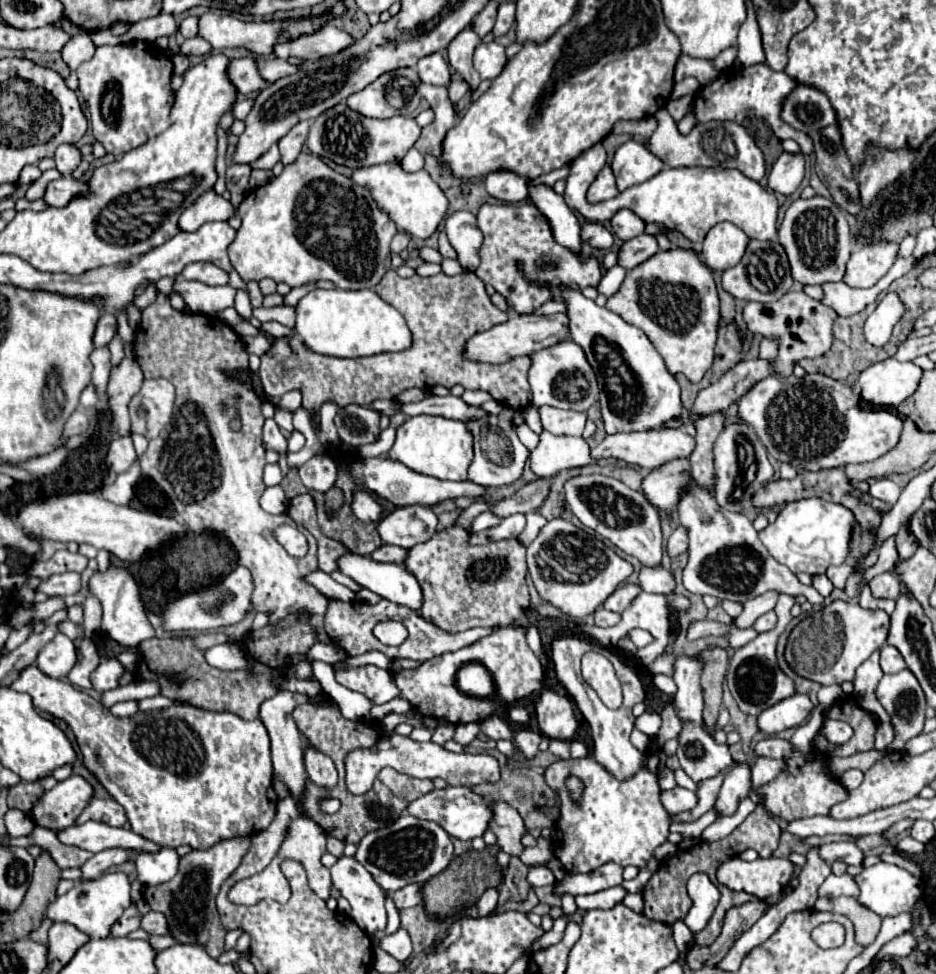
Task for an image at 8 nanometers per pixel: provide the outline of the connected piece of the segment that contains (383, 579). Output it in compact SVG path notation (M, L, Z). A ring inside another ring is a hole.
M346 554L338 560L338 566L342 574L350 576L370 592L410 610L422 608L422 588L406 566L382 564L358 554Z

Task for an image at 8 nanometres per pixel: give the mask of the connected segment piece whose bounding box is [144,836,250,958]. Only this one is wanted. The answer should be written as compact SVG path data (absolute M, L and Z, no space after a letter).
M234 836L216 842L206 850L192 850L190 854L180 858L178 874L164 884L146 886L144 900L150 904L152 910L166 914L170 918L170 934L182 944L202 942L206 944L206 952L212 958L218 958L224 952L224 938L226 928L222 926L220 914L216 910L216 894L220 884L240 866L242 858L250 850L250 836Z

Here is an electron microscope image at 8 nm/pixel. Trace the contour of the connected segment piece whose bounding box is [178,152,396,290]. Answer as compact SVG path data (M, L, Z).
M302 152L296 162L284 166L280 176L272 178L260 190L252 190L240 204L238 210L224 200L222 196L214 194L214 190L206 192L194 206L186 208L178 220L178 226L184 232L194 232L204 222L216 220L230 220L234 214L242 218L242 226L228 248L230 262L238 270L244 282L262 278L272 278L274 282L284 282L288 286L302 286L304 282L318 282L318 280L332 280L338 288L344 290L362 290L376 286L382 276L390 270L390 240L396 234L396 224L390 216L378 208L370 192L350 178L334 172L328 168L321 157Z

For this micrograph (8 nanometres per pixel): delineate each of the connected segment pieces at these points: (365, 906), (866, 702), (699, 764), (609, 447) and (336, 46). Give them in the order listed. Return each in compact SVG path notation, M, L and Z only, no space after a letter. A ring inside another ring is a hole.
M340 858L330 868L332 884L350 902L350 918L372 936L376 930L386 928L384 890L374 882L372 874L354 858Z
M878 650L864 662L858 666L856 670L856 678L854 678L854 698L858 702L860 708L868 710L868 712L874 712L878 714L878 718L881 723L890 724L890 716L887 712L882 710L878 698L876 698L876 686L882 678L882 670L880 670L880 664L878 664Z
M692 654L692 656L678 658L678 662L674 664L674 676L672 676L676 686L678 686L678 692L674 696L674 708L676 708L676 714L682 722L682 730L678 734L678 752L676 752L676 756L678 756L680 766L684 768L684 772L694 782L712 778L734 762L732 756L730 756L730 748L726 744L716 744L714 738L704 730L704 724L702 724L704 698L702 698L702 678L700 678L702 670L704 670L704 660Z
M656 428L656 430L646 430L646 432L610 434L596 448L592 448L592 456L596 460L598 458L616 458L616 460L624 460L628 464L636 464L636 466L650 470L654 466L660 466L666 460L690 456L692 450L694 450L694 438L692 436L684 434L678 428Z
M324 26L322 30L318 30L318 34L310 34L310 38L296 38L294 42L274 46L274 54L284 60L290 56L304 60L318 60L322 56L338 54L352 44L354 38L348 32L338 30L336 26Z

